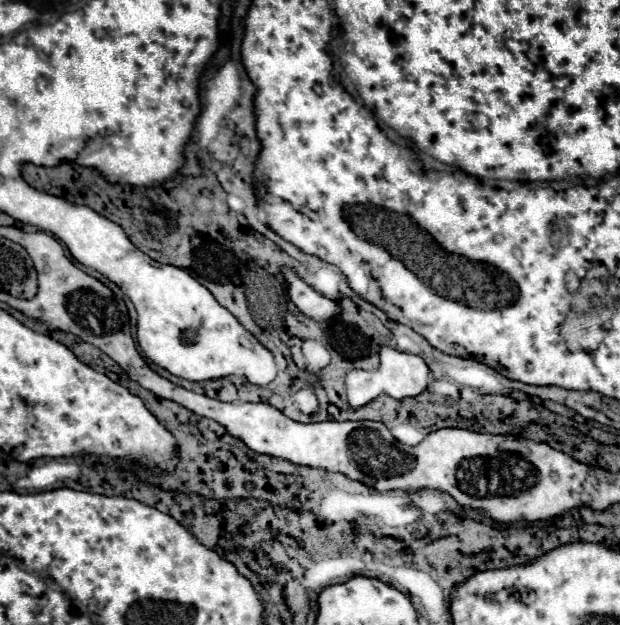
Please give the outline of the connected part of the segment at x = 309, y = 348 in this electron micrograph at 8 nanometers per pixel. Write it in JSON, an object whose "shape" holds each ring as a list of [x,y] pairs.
{"shape":[[[306,340],[302,346],[302,352],[306,358],[306,370],[312,374],[324,370],[330,364],[330,352],[324,346],[320,346],[316,340]]]}

